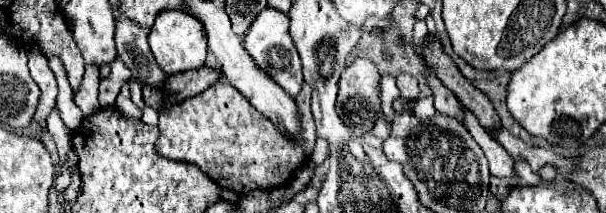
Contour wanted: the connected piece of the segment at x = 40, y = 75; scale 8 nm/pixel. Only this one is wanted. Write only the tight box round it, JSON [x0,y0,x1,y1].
[26,49,58,127]

